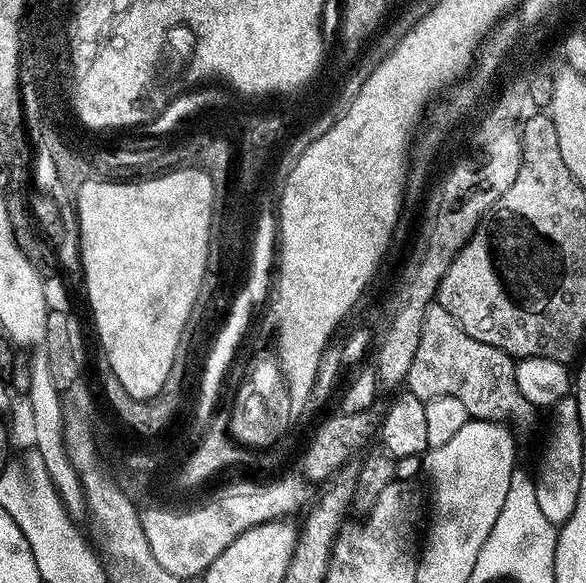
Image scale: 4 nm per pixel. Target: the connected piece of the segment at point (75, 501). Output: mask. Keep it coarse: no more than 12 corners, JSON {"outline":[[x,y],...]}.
{"outline":[[48,356],[30,357],[26,392],[42,467],[73,518],[85,516],[64,446],[66,409]]}

